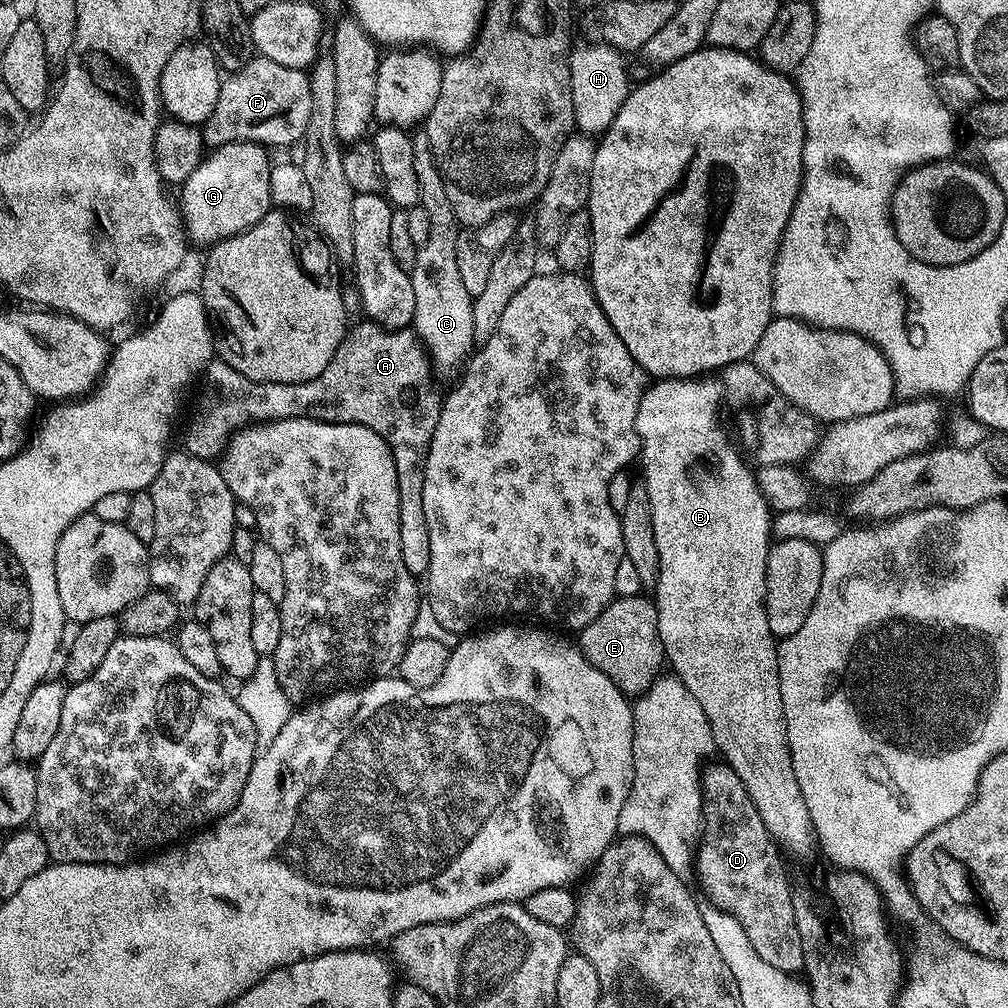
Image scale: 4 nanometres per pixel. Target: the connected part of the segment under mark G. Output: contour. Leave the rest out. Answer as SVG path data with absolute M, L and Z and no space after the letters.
M245 140L224 144L209 151L198 170L186 178L179 189L178 207L184 217L187 235L195 243L197 240L203 246L211 246L217 240L245 232L270 211L273 207L270 176L274 160L268 157L268 152L265 145Z

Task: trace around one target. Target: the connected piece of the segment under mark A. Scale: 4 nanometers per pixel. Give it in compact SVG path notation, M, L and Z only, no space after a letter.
M362 192L354 198L354 250L350 267L356 271L354 284L359 288L364 303L363 315L369 316L373 321L361 319L356 322L361 324L353 323L344 333L334 358L330 358L330 366L326 366L326 370L322 370L318 378L310 378L310 382L254 382L238 374L238 370L230 367L225 360L213 358L202 373L204 385L200 388L200 397L196 400L192 421L184 432L182 448L192 456L212 462L228 451L228 444L234 434L248 428L253 422L266 424L271 420L289 420L295 416L325 420L331 424L359 424L374 430L374 434L382 434L394 454L394 466L398 470L402 562L406 562L406 570L410 570L413 576L424 578L427 577L430 566L430 530L426 530L426 510L422 510L424 458L432 441L434 426L438 426L442 392L436 389L436 380L432 377L434 364L427 348L409 327L414 318L414 286L410 273L402 270L402 266L394 262L394 254L390 254L390 218L393 211L393 205L389 204L380 192Z

